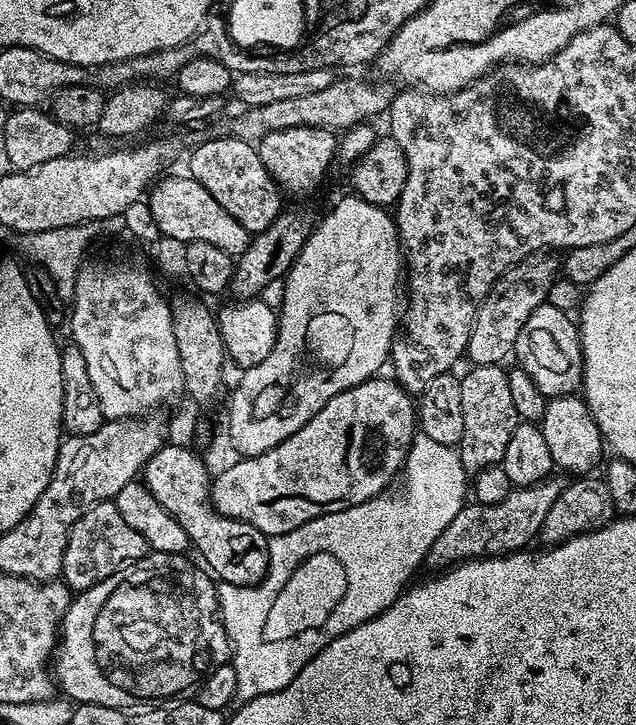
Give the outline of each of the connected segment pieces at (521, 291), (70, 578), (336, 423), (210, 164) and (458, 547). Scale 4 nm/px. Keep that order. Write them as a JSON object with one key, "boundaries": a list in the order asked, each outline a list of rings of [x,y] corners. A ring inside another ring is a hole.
{"boundaries":[[[[552,254],[527,256],[522,262],[511,264],[496,279],[486,299],[480,303],[476,311],[476,321],[470,334],[470,342],[466,353],[473,365],[503,365],[504,359],[511,357],[516,350],[518,334],[522,334],[522,326],[526,326],[526,318],[538,310],[549,299],[548,291],[552,288],[552,279],[558,276],[558,260]]],[[[115,502],[95,504],[68,531],[66,554],[62,554],[62,580],[73,593],[79,594],[110,578],[121,568],[129,567],[135,560],[147,556],[149,551],[146,538],[142,538],[138,530],[133,530],[122,519]]],[[[373,378],[367,380],[350,390],[346,390],[342,394],[338,394],[334,398],[330,398],[330,402],[326,406],[322,406],[322,410],[318,410],[318,414],[314,418],[310,418],[310,422],[306,422],[306,426],[302,426],[302,430],[290,434],[290,438],[286,438],[286,442],[278,442],[278,446],[274,446],[257,456],[236,458],[236,461],[229,468],[222,469],[217,476],[215,473],[211,477],[210,483],[212,486],[212,504],[216,507],[216,510],[223,514],[223,516],[241,520],[258,530],[262,530],[265,536],[271,538],[278,534],[286,534],[290,530],[294,530],[298,526],[302,526],[319,516],[334,514],[338,510],[350,510],[362,502],[372,500],[374,497],[381,495],[387,489],[384,487],[395,476],[397,479],[401,475],[404,461],[408,459],[408,451],[412,449],[412,440],[418,435],[418,404],[406,389],[396,383],[395,379],[380,379]]],[[[227,134],[219,135],[213,140],[202,141],[189,154],[187,175],[206,186],[206,190],[210,190],[211,196],[218,201],[218,206],[222,206],[226,214],[238,218],[249,234],[266,230],[266,226],[270,226],[270,222],[274,222],[285,207],[282,189],[266,166],[262,166],[262,158],[253,145]]],[[[553,474],[547,480],[540,480],[537,484],[530,485],[529,488],[513,487],[510,495],[502,498],[502,502],[494,502],[493,504],[465,503],[464,508],[458,510],[458,514],[454,517],[454,522],[450,522],[450,526],[446,526],[446,530],[442,530],[442,534],[438,536],[434,546],[430,546],[426,557],[427,567],[436,568],[432,570],[447,570],[466,560],[499,556],[527,549],[531,545],[528,543],[532,539],[535,541],[539,537],[542,530],[542,522],[546,519],[550,506],[554,506],[554,502],[558,502],[558,496],[564,490],[565,481],[560,481],[559,478],[561,479],[559,475]]]]}

